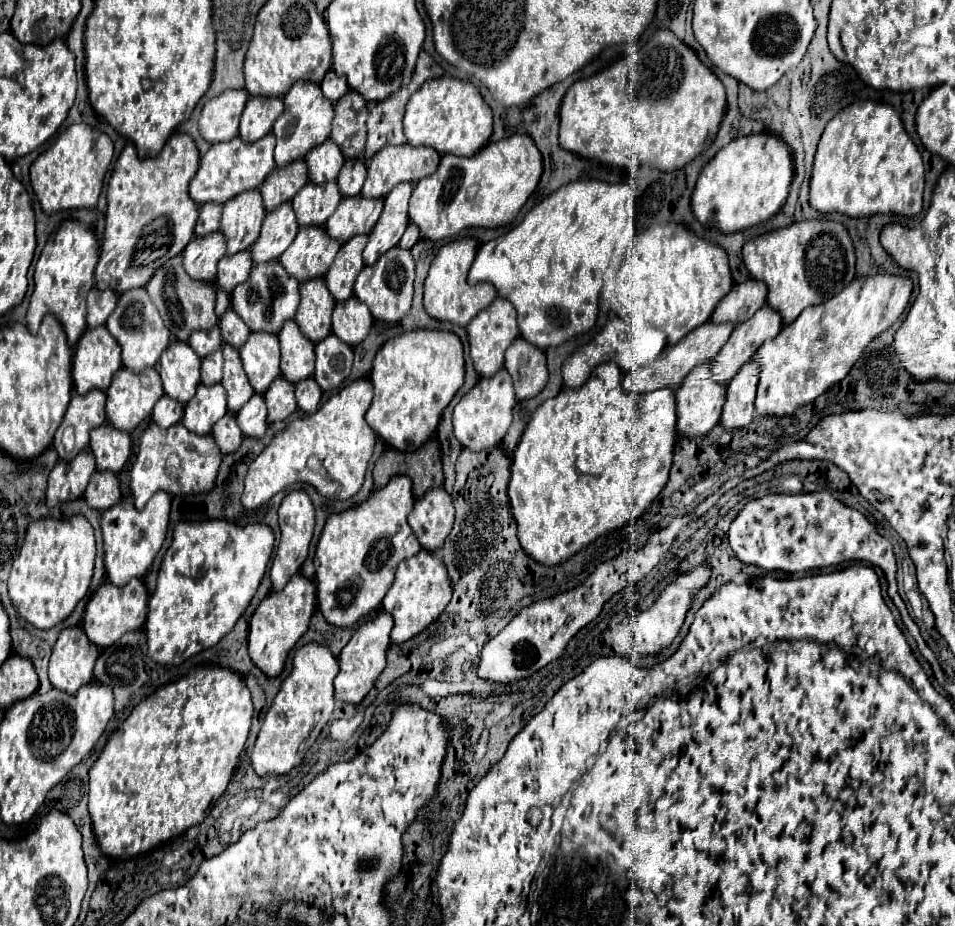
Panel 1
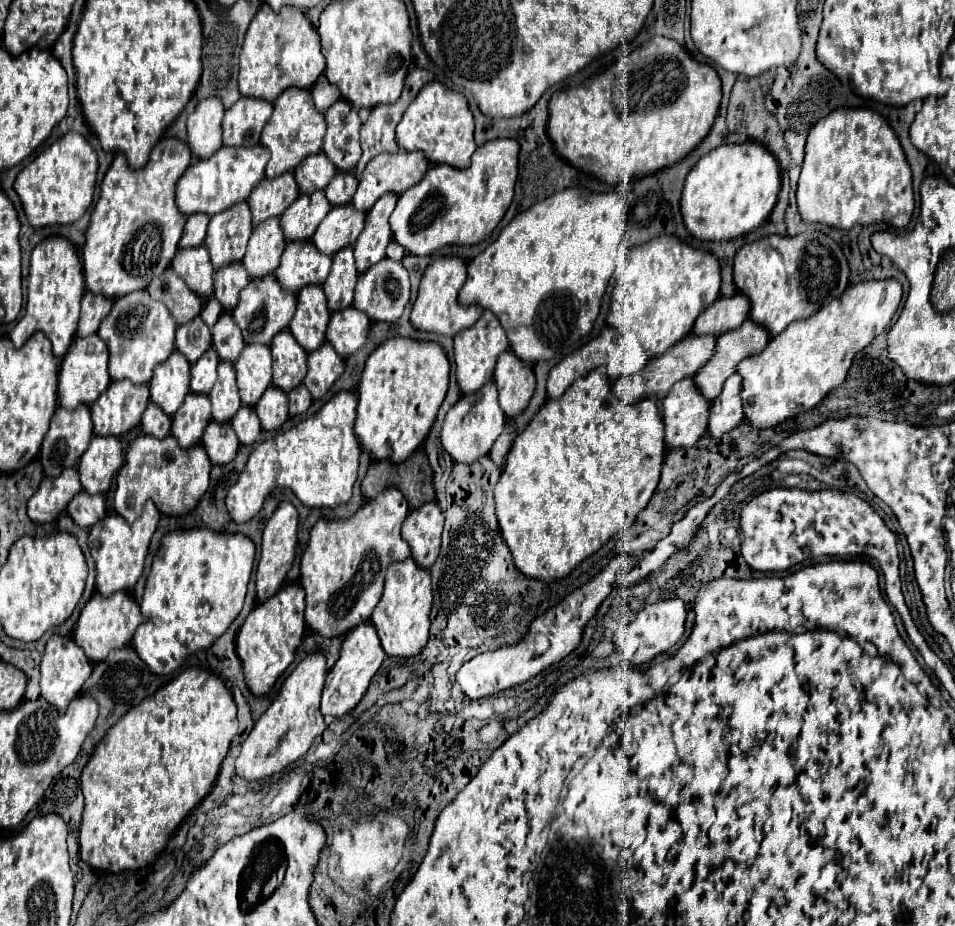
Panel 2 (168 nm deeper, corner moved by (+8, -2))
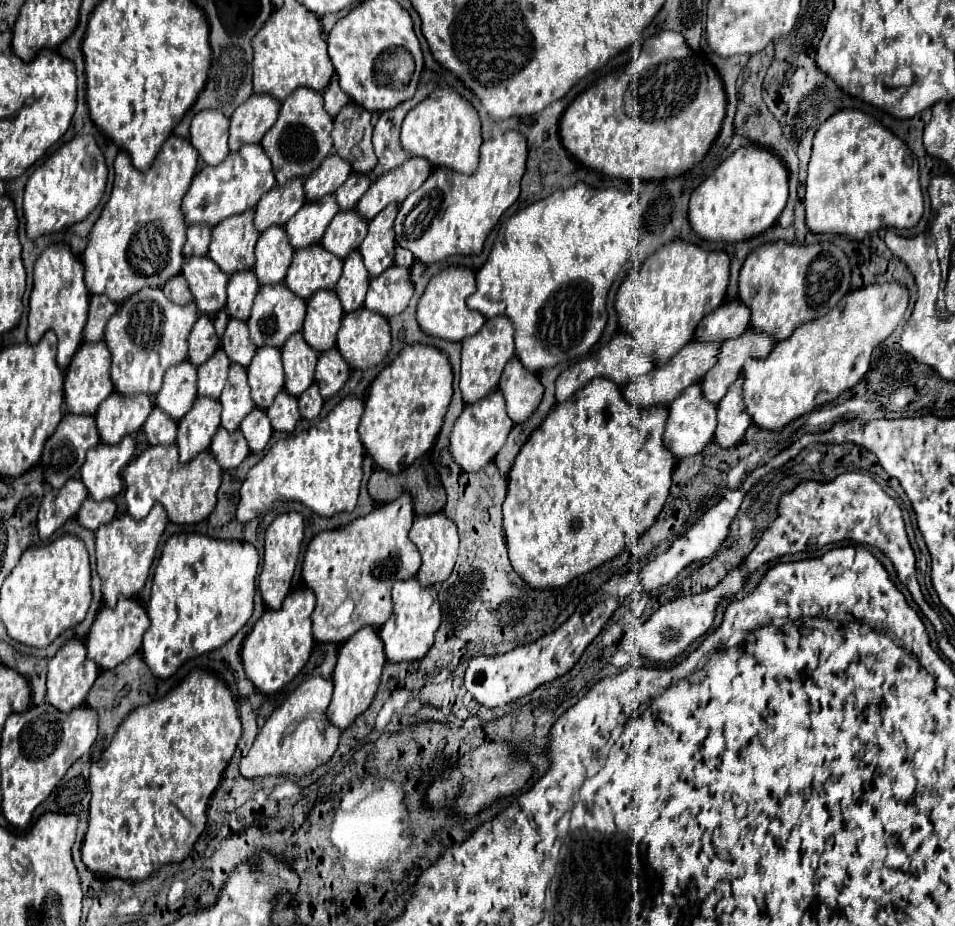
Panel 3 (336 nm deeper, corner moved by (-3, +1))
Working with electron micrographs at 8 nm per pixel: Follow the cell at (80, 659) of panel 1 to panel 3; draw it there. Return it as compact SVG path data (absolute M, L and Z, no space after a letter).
M68 641L64 647L58 649L58 653L48 661L48 681L46 681L46 701L60 709L62 713L68 713L76 707L82 707L86 701L86 695L96 681L100 669L96 663L92 663L86 657L86 647L80 641Z

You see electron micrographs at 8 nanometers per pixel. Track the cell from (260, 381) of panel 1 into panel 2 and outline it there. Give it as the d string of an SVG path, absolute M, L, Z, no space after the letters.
M247 344L241 358L235 362L237 386L241 402L245 406L255 406L263 396L265 388L271 384L271 350L261 344Z

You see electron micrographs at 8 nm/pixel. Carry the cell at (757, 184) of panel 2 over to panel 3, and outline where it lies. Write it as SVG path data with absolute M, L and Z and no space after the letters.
M754 145L734 151L692 193L688 219L692 229L708 241L746 241L772 227L788 199L788 171L768 149Z

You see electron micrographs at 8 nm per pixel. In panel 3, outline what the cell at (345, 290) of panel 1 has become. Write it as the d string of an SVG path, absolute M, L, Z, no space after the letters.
M352 251L344 259L342 277L338 279L336 289L334 289L346 313L356 311L364 305L368 283L370 283L370 277L368 277L368 271L362 263L362 255L358 251Z

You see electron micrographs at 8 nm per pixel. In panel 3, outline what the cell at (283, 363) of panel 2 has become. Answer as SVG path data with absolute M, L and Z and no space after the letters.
M302 333L292 335L286 345L280 349L284 361L284 375L286 383L284 389L298 397L304 389L314 383L314 369L318 361L318 353L304 341Z

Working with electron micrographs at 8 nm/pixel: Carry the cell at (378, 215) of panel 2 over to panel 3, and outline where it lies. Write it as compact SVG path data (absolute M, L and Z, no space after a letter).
M388 205L380 215L368 223L368 235L360 245L360 255L368 269L368 275L374 279L394 263L394 219L398 205Z

